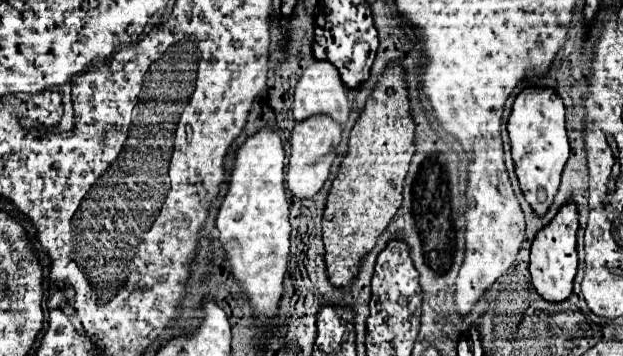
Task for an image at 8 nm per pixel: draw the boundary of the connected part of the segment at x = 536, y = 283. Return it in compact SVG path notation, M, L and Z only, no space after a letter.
M563 205L555 219L537 233L531 245L531 283L537 293L551 303L565 301L573 291L573 281L577 273L577 251L575 251L575 233L577 233L577 215L575 205Z

